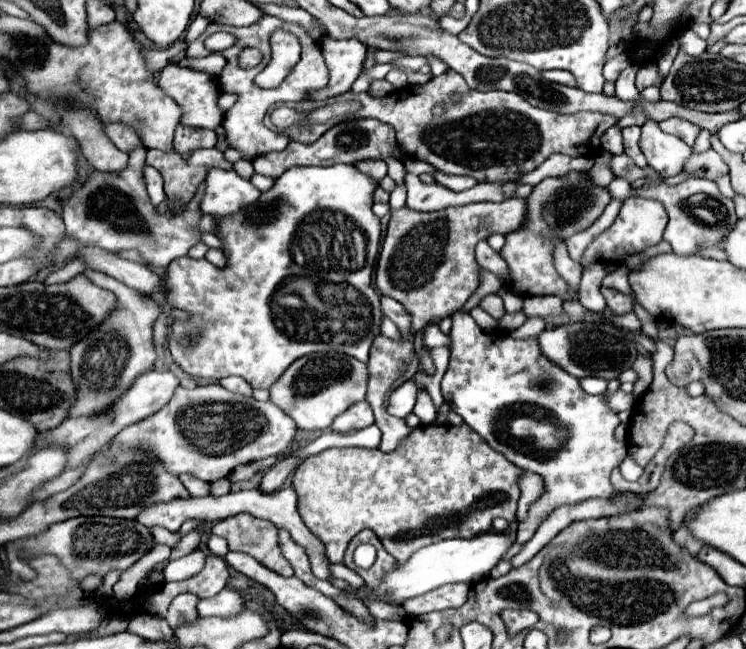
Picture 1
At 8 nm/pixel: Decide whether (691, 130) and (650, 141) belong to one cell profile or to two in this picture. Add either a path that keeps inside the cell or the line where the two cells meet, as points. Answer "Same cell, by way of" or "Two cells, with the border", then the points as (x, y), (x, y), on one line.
Two cells, with the border (658, 122), (658, 127), (662, 131), (679, 137), (686, 145), (693, 148)

